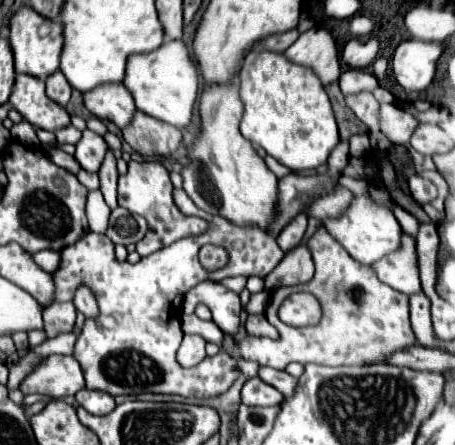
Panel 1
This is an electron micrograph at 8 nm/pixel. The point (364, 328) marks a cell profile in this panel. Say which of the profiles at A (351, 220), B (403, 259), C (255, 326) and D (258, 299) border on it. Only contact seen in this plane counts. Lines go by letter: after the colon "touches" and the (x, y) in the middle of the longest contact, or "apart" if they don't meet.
A: touches (343, 248)
B: touches (386, 283)
C: touches (267, 336)
D: touches (268, 303)

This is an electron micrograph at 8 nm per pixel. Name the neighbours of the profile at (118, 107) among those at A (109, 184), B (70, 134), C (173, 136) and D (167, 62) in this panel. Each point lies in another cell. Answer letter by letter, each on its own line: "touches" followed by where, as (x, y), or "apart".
A: apart
B: apart
C: touches (129, 120)
D: touches (129, 93)

